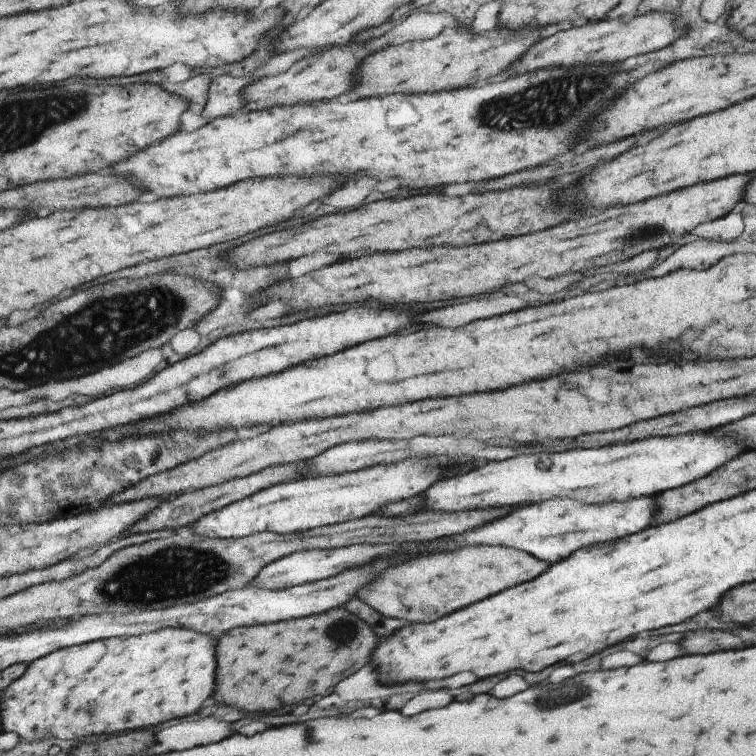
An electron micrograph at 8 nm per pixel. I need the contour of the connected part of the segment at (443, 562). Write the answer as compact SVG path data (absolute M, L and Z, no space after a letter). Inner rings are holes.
M481 545L435 553L434 555L417 556L408 563L380 571L380 574L376 575L371 583L364 585L358 591L356 598L373 606L383 616L393 616L403 622L431 622L431 620L437 620L439 616L445 616L445 614L457 610L459 606L467 606L471 602L477 602L477 600L487 598L491 594L497 594L499 590L527 582L527 580L535 578L537 574L541 574L541 570L547 570L547 568L549 568L547 562L541 562L541 560L537 560L529 554L517 552L513 548Z

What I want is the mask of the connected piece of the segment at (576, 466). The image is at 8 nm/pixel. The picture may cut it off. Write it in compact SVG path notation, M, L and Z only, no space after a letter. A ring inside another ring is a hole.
M705 432L693 434L679 434L673 438L649 438L631 444L617 444L597 450L571 450L563 454L529 454L529 456L515 456L503 462L489 462L477 470L469 470L467 474L453 476L453 478L439 479L429 485L421 496L425 500L423 512L427 513L460 513L470 510L485 510L499 506L513 506L513 504L533 504L545 502L551 498L573 498L581 504L599 504L599 502L623 502L637 496L651 496L665 492L667 488L683 486L695 478L709 474L719 464L731 460L741 450L731 438L711 438Z

